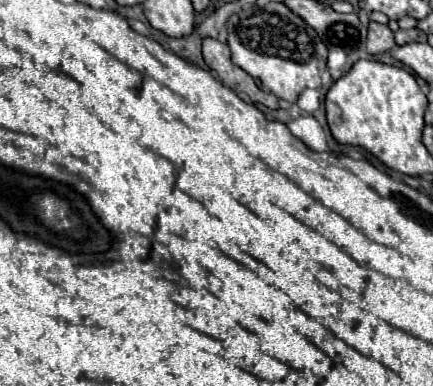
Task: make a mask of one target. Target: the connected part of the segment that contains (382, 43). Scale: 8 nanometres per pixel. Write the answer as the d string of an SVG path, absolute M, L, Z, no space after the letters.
M371 22L369 24L369 38L367 38L367 52L369 54L383 54L395 46L393 32L385 24Z

